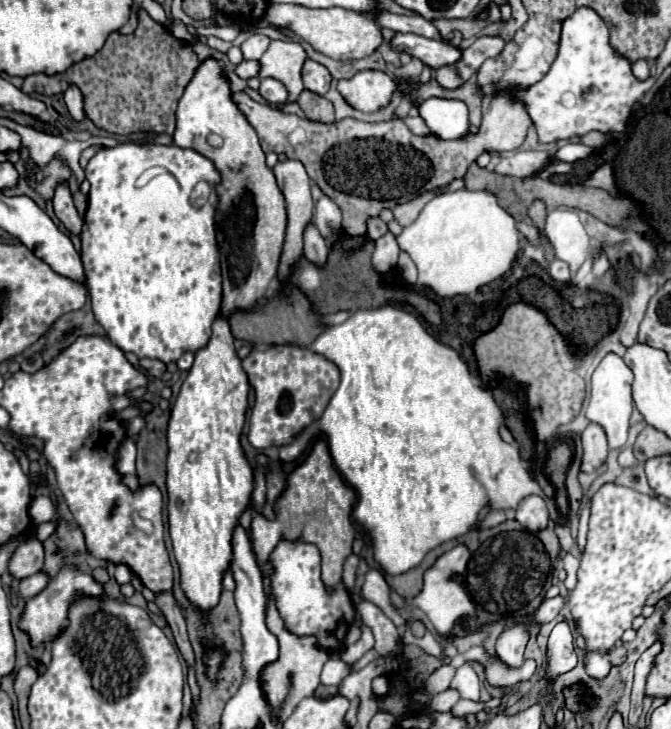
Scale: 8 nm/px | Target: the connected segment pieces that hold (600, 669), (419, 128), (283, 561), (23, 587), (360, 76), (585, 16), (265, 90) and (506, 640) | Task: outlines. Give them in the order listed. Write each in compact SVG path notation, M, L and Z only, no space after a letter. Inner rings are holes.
M588 653L586 657L586 671L592 677L604 677L610 671L610 661L604 659L604 653Z
M408 116L403 119L403 121L408 125L410 130L419 136L425 136L430 134L430 130L428 129L427 125L425 124L424 120L418 116Z
M280 541L274 553L270 555L270 561L274 565L274 575L272 575L272 593L276 597L276 607L286 623L286 627L292 633L298 635L316 635L318 645L324 647L326 651L334 651L342 647L342 639L354 621L354 605L352 599L346 591L344 585L340 585L334 593L328 593L322 585L320 579L320 553L314 545L306 543L290 543L290 541ZM326 631L332 631L330 639L326 637Z
M38 571L36 575L30 575L30 577L22 579L18 591L20 591L20 595L26 597L26 599L28 599L28 597L34 597L36 593L40 593L40 591L48 585L48 579L50 579L50 575L48 575L46 571Z
M380 69L358 71L354 77L338 81L338 91L346 99L346 103L362 113L380 111L392 101L392 95L396 91L412 97L416 89L418 83L406 83L402 79L394 79Z
M580 7L572 17L562 21L562 37L560 37L560 49L558 55L550 67L550 71L544 75L542 81L530 85L530 89L508 89L506 93L512 97L512 101L522 101L526 105L526 113L530 115L540 143L552 143L560 139L572 139L582 137L590 131L600 133L620 133L626 129L626 121L630 119L630 113L634 105L650 91L652 79L640 81L632 73L632 63L628 57L622 57L612 45L608 37L608 27L602 21L602 17L590 9Z
M262 79L260 81L260 91L258 91L268 103L274 103L274 105L280 105L280 103L286 103L286 87L278 81L278 79Z
M510 623L510 627L500 635L500 639L496 643L498 659L506 667L510 667L510 669L520 667L524 663L524 647L526 647L526 641L528 641L526 627L524 625Z

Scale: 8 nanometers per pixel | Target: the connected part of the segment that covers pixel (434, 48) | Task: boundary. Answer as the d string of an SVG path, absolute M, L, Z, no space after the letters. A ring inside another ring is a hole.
M396 33L396 37L392 39L392 45L398 51L418 57L432 69L440 69L442 65L454 65L458 63L458 57L462 57L462 49L458 49L450 41L446 39L434 41L414 33Z

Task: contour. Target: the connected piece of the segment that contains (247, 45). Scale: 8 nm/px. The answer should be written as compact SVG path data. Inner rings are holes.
M254 33L250 35L244 43L242 43L242 53L244 53L244 59L254 59L258 61L262 57L262 53L268 49L270 45L270 39L266 35L260 35L260 33Z

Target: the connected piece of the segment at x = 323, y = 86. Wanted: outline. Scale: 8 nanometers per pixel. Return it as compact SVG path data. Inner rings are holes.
M308 59L304 63L302 79L304 79L304 87L310 89L310 91L314 91L314 93L318 93L318 95L324 95L328 91L330 83L332 83L330 71L324 65L320 65L320 63L312 61L312 59Z

